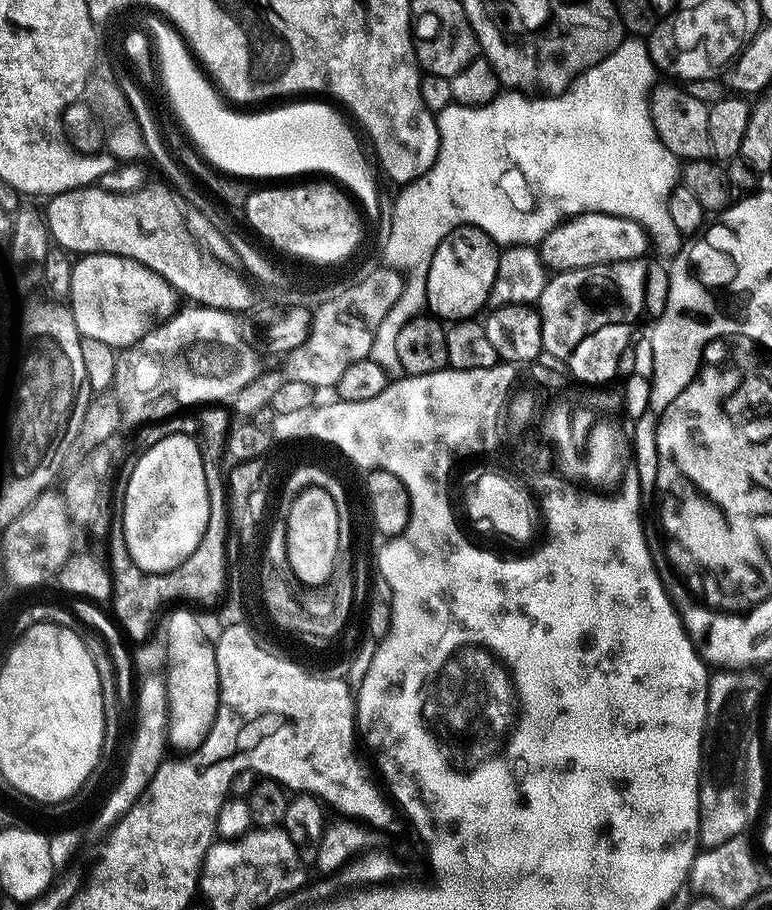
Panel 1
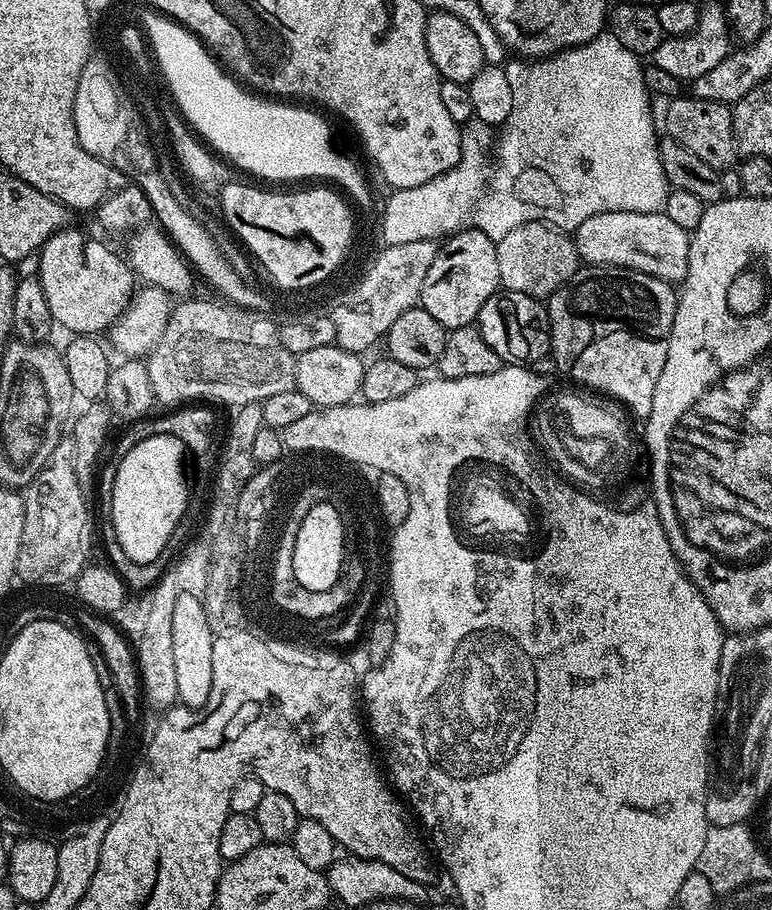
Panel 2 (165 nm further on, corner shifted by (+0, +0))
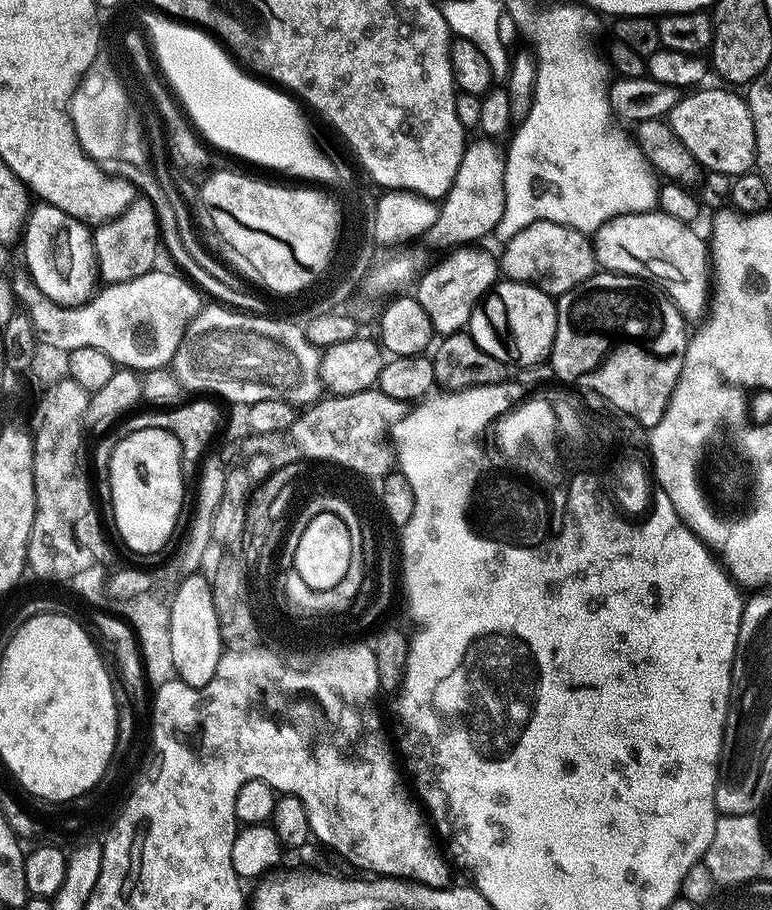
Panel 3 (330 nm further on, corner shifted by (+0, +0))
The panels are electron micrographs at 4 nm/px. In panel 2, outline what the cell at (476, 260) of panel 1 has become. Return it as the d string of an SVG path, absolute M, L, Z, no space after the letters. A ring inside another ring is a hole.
M466 228L452 233L439 245L434 262L426 273L426 280L422 282L419 307L425 308L430 318L438 318L438 322L445 330L467 328L477 323L480 311L485 302L496 295L500 288L498 278L498 254L496 241L477 228Z

